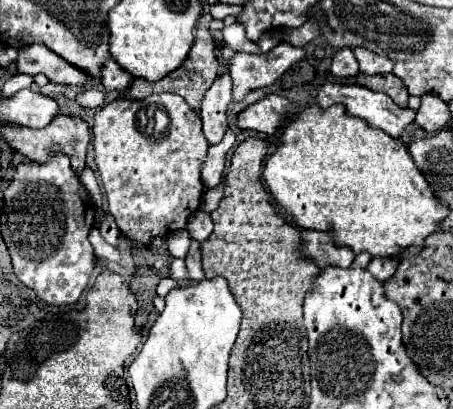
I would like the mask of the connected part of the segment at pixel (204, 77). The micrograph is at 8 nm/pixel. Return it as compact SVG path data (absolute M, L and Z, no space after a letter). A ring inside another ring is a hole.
M198 24L198 28L196 28L196 42L194 42L194 46L192 46L192 52L188 54L188 60L186 60L176 72L172 72L172 76L166 76L164 80L158 80L158 82L154 82L154 84L148 82L148 80L136 78L136 80L132 82L132 86L130 86L128 94L126 94L126 98L144 100L144 96L150 96L150 94L154 94L154 92L160 92L160 94L162 94L162 92L172 92L172 94L182 96L182 98L190 104L190 108L192 108L196 114L200 114L200 102L202 102L206 90L208 90L208 88L212 86L212 82L218 78L218 72L220 72L220 62L218 62L216 42L214 42L210 30Z

